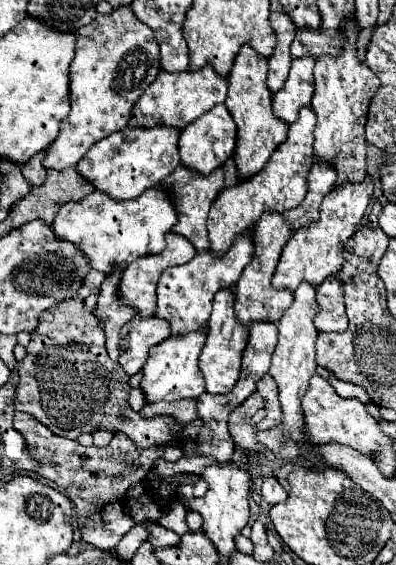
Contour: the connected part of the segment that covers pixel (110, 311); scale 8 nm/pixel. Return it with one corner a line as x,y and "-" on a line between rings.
113,273
105,279
105,283
101,285
101,293
97,297
95,311
93,311
93,315
103,325
107,355
113,361
117,361
117,357
121,353
121,343
119,343
121,327
135,317
135,311
119,301
117,285
119,285
119,273

